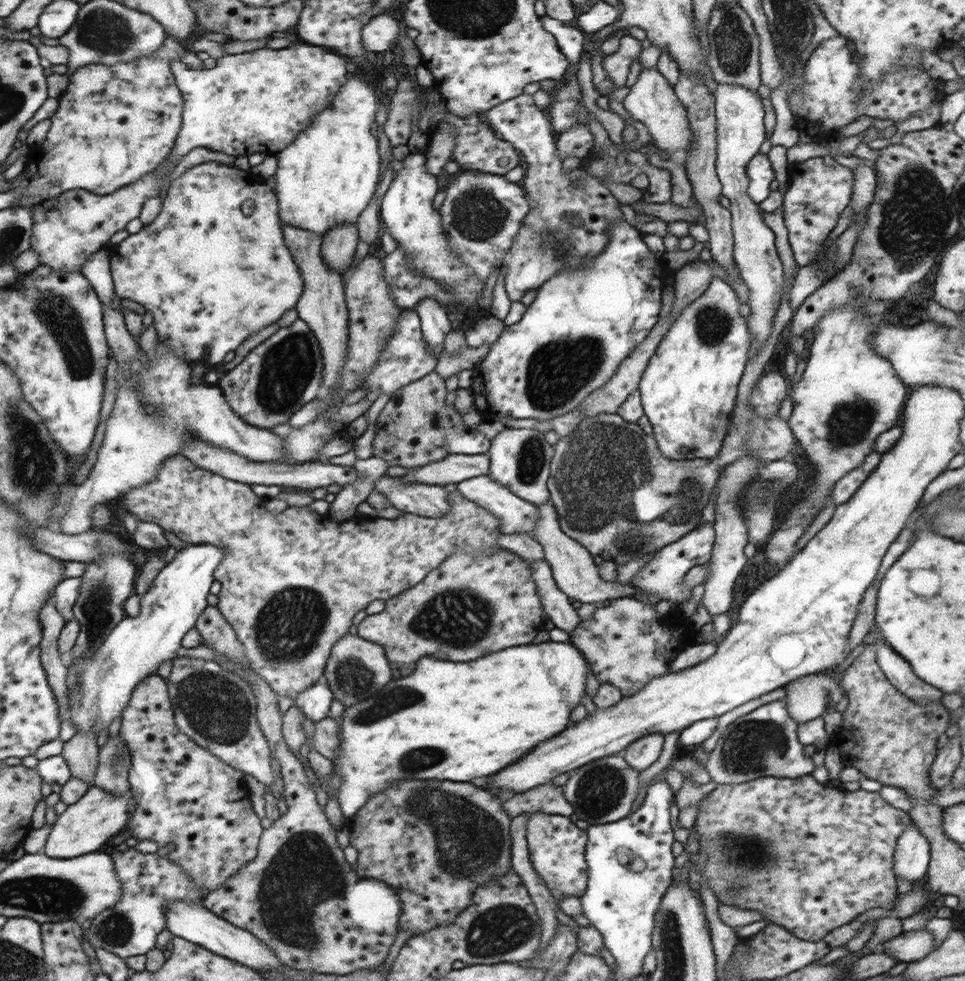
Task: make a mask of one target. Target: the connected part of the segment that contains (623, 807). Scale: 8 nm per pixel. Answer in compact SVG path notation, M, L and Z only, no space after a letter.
M606 756L592 760L575 769L563 787L565 800L574 806L582 820L588 824L606 824L627 817L639 792L639 771L630 767L620 756Z

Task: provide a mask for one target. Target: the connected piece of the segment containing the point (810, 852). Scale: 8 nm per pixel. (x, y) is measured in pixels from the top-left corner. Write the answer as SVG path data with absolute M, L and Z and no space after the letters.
M804 775L796 779L763 777L743 784L718 786L699 803L693 827L700 852L707 853L703 865L706 884L719 894L719 901L722 894L728 893L728 900L735 907L758 910L764 914L764 920L783 926L794 936L818 941L866 910L896 902L893 857L898 837L913 823L907 811L894 808L879 792L862 789L847 792L819 784L812 775Z

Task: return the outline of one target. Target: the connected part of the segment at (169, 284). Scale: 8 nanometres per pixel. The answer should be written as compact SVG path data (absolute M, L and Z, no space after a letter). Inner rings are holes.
M206 161L192 166L178 176L170 184L170 188L167 188L166 196L162 201L162 209L149 225L144 225L139 232L128 236L121 244L109 247L107 250L110 254L113 288L117 296L120 299L132 300L150 312L154 317L153 323L160 342L170 346L176 352L176 356L180 356L182 360L203 361L208 365L222 362L226 354L240 348L242 342L246 342L246 338L250 338L252 334L260 332L262 328L276 323L286 311L295 308L304 292L300 270L296 266L292 254L288 251L282 234L282 222L278 216L278 200L272 187L262 183L262 180L265 180L265 177L256 177L254 173L250 173L250 170L242 171L242 169L221 162ZM246 200L254 202L254 209L248 215L244 213L243 209Z

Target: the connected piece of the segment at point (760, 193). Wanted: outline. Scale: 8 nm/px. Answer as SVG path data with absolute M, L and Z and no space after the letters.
M758 152L746 168L748 175L748 188L746 192L752 201L760 204L770 194L770 184L774 180L774 170L770 164L770 158L766 154Z

